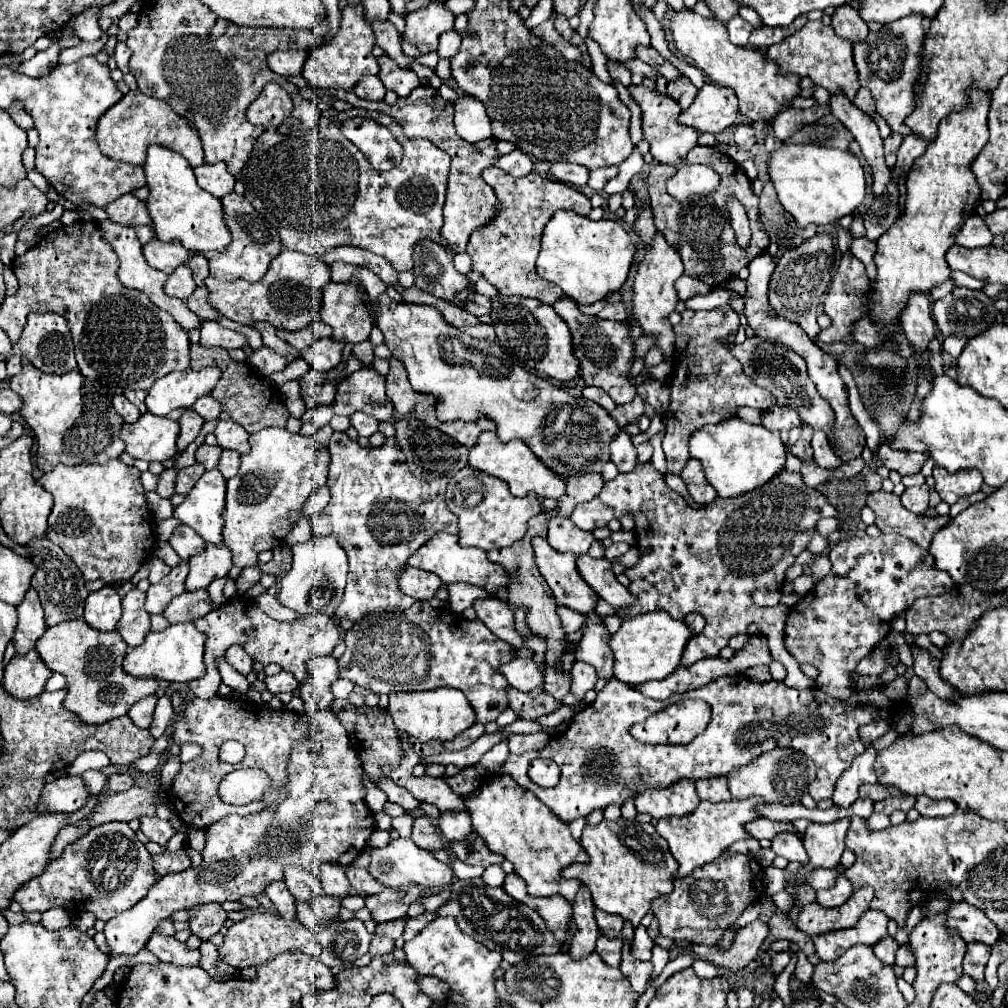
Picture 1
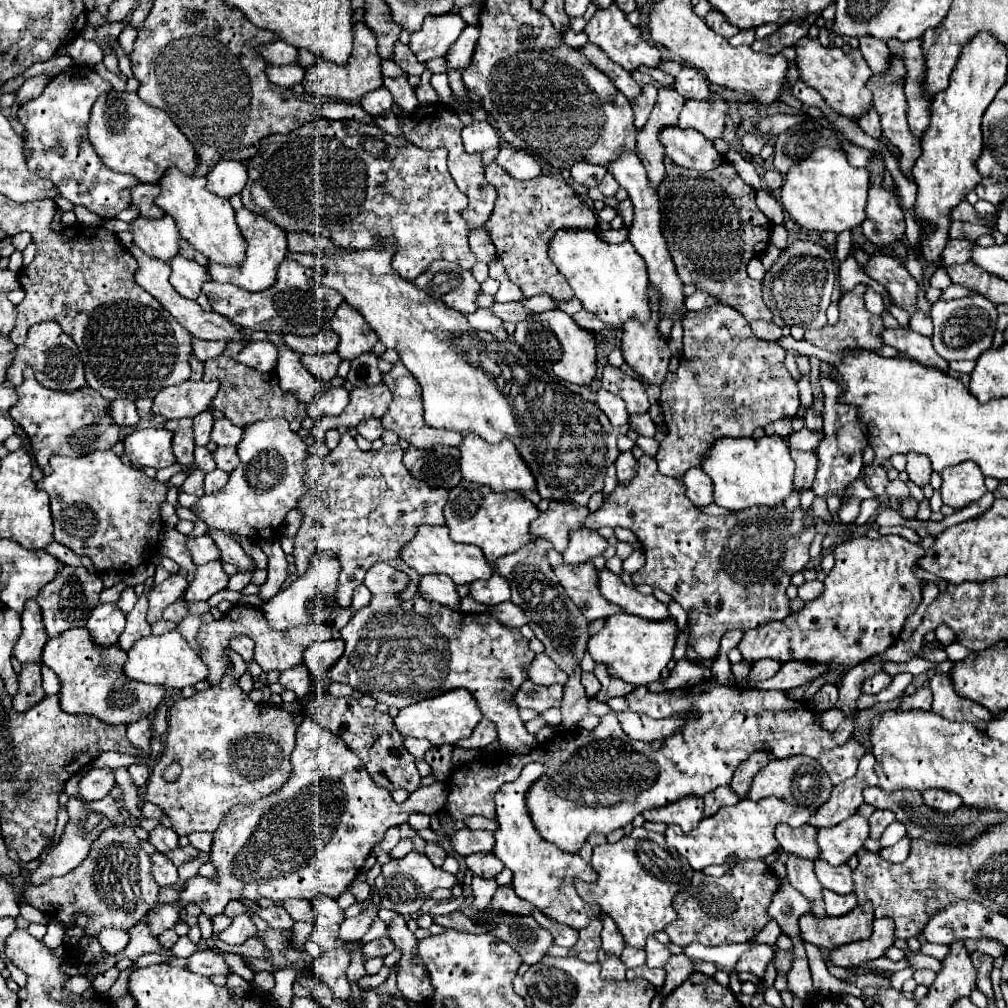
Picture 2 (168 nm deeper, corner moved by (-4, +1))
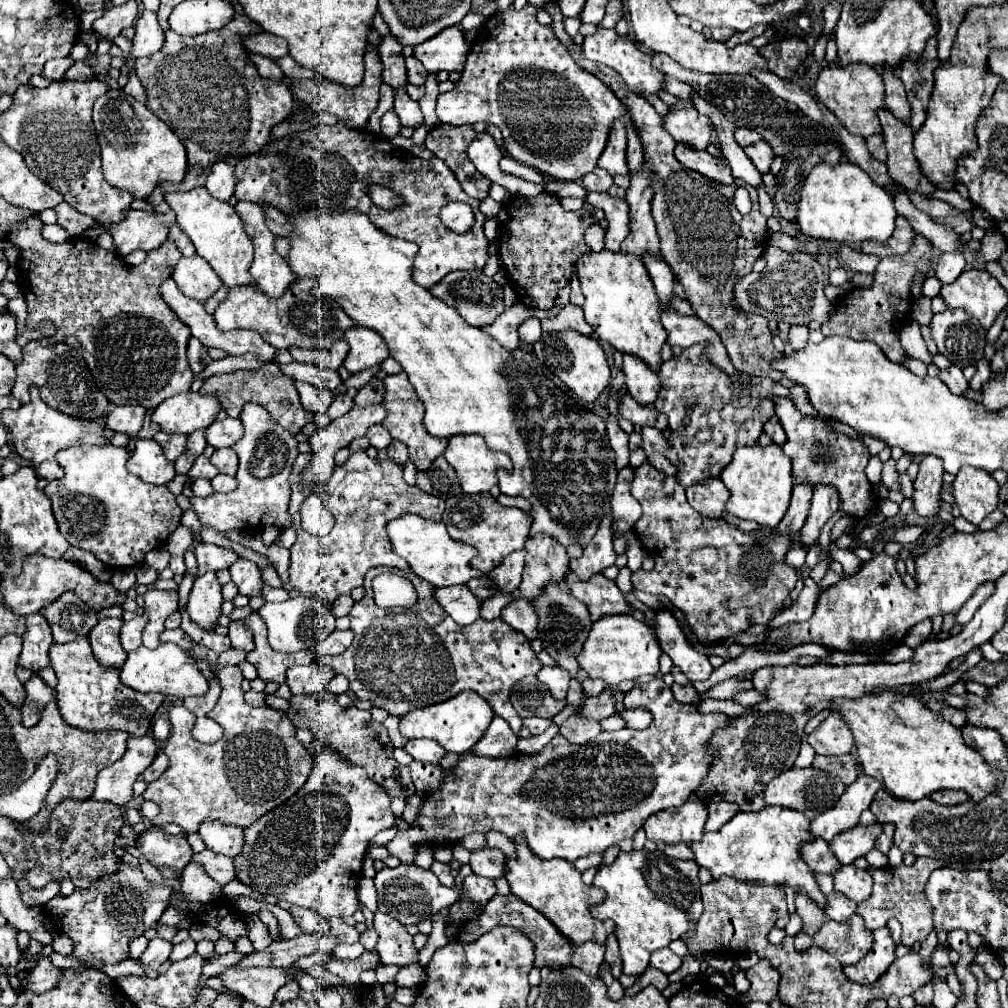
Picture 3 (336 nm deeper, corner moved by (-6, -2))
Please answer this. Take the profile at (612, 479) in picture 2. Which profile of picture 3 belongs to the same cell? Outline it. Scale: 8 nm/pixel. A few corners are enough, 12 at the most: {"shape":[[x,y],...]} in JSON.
{"shape":[[612,515],[604,517],[583,555],[569,563],[587,581],[615,563]]}

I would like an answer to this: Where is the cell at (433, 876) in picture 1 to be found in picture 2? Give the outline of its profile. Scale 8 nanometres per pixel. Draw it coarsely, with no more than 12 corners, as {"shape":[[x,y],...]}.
{"shape":[[425,854],[389,860],[375,878],[381,906],[417,912],[457,878]]}

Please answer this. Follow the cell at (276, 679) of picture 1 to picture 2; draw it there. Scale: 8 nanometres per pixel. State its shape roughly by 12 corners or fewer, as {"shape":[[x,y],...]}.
{"shape":[[305,664],[281,674],[279,682],[297,698],[313,688],[311,672]]}

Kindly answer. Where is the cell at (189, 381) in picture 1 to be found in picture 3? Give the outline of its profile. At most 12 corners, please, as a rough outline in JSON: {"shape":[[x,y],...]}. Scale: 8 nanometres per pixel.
{"shape":[[179,393],[151,419],[165,433],[207,429],[221,409],[213,393]]}

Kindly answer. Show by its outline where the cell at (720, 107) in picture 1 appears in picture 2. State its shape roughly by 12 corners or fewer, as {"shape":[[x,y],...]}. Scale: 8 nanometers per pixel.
{"shape":[[687,100],[677,126],[707,140],[725,130],[727,102]]}

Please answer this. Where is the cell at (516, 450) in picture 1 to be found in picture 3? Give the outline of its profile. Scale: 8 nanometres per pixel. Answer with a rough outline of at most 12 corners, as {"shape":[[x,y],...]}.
{"shape":[[477,435],[451,437],[443,457],[465,493],[489,493],[509,455]]}

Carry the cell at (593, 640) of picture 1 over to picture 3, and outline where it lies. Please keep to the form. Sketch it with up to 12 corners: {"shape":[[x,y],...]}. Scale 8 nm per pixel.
{"shape":[[635,680],[607,686],[599,696],[589,697],[582,717],[603,719],[615,713],[614,695],[628,693]]}

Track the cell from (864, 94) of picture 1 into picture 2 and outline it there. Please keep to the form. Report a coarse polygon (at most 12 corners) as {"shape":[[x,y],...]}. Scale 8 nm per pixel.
{"shape":[[871,108],[859,118],[859,128],[881,138],[879,114]]}

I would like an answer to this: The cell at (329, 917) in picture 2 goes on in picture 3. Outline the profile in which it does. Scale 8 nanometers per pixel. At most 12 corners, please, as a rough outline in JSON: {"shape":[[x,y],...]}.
{"shape":[[329,917],[331,935],[343,943],[359,941],[359,931],[341,917]]}

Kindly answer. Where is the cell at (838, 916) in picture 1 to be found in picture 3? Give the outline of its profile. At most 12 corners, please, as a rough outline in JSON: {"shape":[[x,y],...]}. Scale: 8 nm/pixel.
{"shape":[[855,913],[827,919],[817,935],[795,935],[795,947],[817,945],[841,965],[857,963],[873,943]]}

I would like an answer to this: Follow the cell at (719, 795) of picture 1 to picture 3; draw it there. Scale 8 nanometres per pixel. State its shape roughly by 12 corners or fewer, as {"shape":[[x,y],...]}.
{"shape":[[709,801],[705,831],[717,831],[739,811],[729,801]]}

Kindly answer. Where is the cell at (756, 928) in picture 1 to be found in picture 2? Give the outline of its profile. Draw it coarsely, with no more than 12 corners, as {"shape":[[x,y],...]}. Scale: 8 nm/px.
{"shape":[[753,944],[737,962],[737,972],[751,972],[763,982],[773,948]]}

